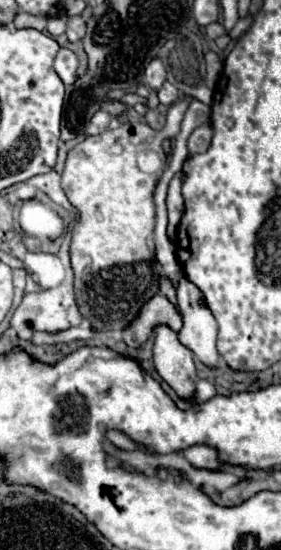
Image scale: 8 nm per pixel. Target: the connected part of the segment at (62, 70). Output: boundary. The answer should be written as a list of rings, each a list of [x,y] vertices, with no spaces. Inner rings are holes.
[[[62,48],[56,54],[56,66],[54,68],[56,68],[56,72],[64,84],[72,84],[76,80],[76,66],[78,66],[78,58],[72,50]]]

